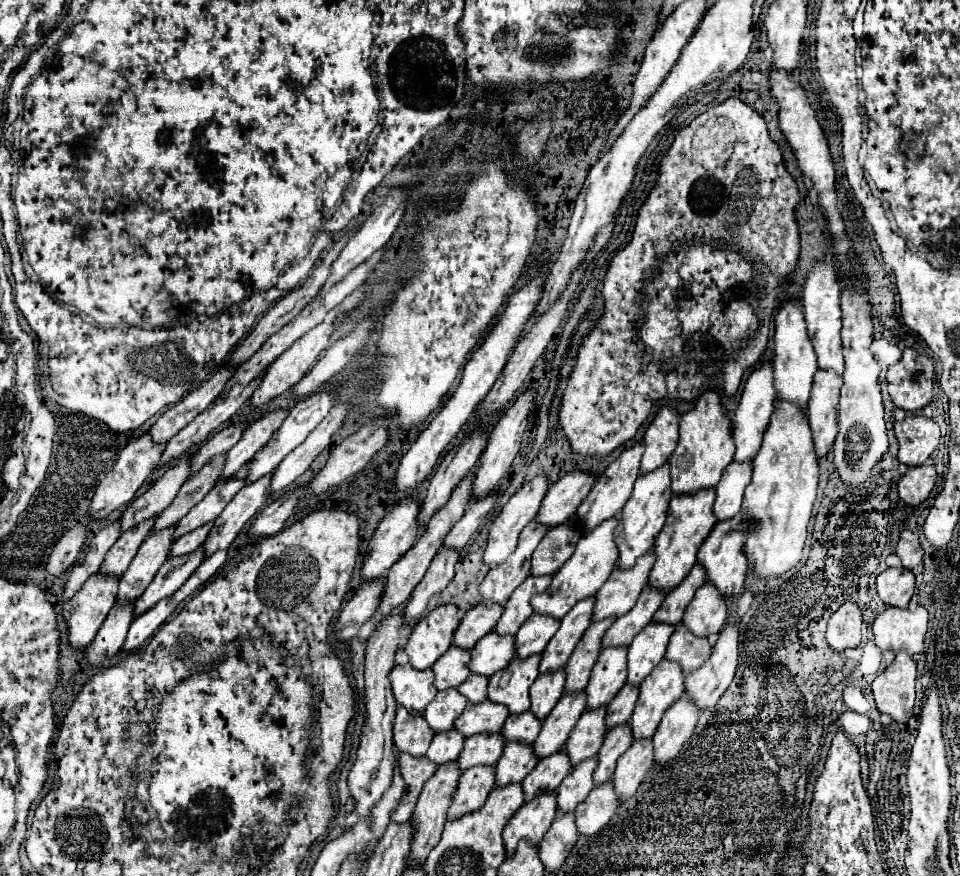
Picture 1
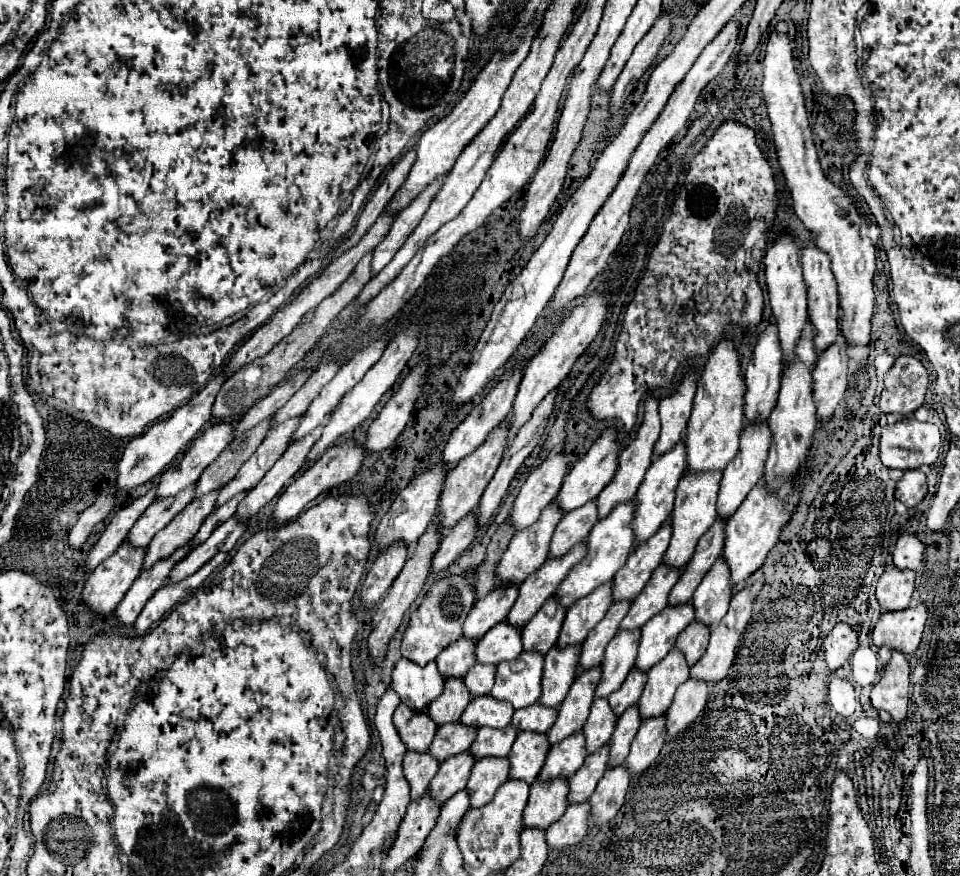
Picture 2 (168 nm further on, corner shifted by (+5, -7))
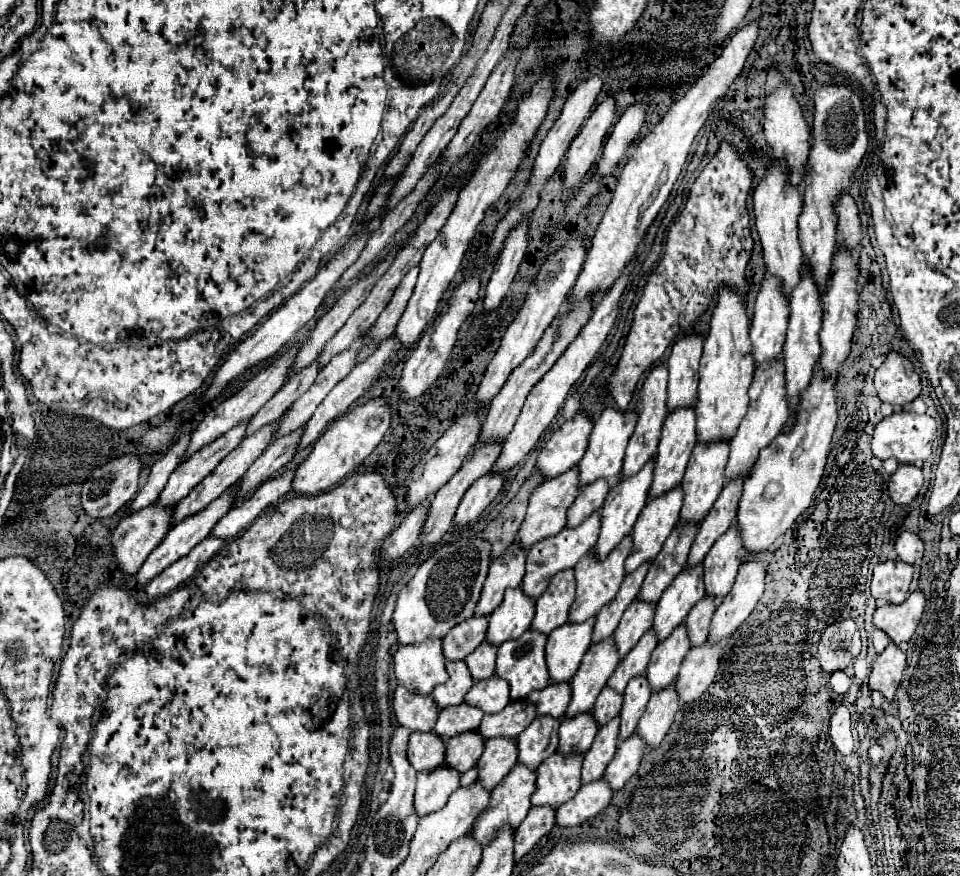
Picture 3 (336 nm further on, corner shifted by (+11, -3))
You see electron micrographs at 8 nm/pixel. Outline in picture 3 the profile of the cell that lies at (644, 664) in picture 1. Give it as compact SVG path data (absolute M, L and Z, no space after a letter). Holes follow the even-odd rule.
M698 563L696 567L686 567L676 579L668 585L660 603L656 603L654 615L654 631L658 639L666 639L676 625L684 621L688 611L706 595L704 589L704 567Z

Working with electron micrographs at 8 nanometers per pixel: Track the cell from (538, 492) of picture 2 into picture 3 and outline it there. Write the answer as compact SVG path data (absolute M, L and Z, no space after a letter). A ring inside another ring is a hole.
M576 413L572 419L564 421L560 429L554 431L546 447L540 451L536 463L544 479L552 479L572 469L582 459L588 447L588 437L592 433L592 427L594 423L588 417L588 413Z

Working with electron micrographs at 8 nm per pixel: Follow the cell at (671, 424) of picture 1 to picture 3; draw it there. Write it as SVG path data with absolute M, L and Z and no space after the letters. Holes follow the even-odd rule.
M686 335L680 337L670 353L668 369L668 409L674 411L678 407L688 407L696 399L698 387L698 363L702 357L702 335Z

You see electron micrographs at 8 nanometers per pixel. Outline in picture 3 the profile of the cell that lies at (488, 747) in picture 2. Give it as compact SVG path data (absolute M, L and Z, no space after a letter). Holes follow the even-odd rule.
M520 701L520 703L508 703L500 713L490 713L484 715L478 733L484 739L492 739L492 737L516 737L520 735L528 723L532 723L532 719L538 715L536 707L528 701Z

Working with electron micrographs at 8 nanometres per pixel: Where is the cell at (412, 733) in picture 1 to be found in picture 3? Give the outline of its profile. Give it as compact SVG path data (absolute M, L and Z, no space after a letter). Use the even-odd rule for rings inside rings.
M404 685L396 687L392 707L398 723L412 731L432 731L440 713L436 701L430 695L412 693Z

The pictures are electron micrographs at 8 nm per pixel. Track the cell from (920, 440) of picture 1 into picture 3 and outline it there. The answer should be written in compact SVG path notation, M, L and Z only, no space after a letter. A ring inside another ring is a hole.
M896 411L890 417L884 417L876 425L874 437L872 437L872 451L882 461L896 457L898 463L920 465L928 459L934 439L936 439L936 421L930 415L918 415L912 411Z

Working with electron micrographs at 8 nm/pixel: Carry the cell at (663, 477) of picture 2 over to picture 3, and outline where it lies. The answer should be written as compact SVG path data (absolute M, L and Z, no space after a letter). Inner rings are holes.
M680 407L676 411L672 411L666 417L664 427L662 427L662 437L660 437L660 445L658 445L658 453L656 453L656 469L654 469L654 481L650 487L650 497L658 497L658 495L670 491L672 487L676 487L680 483L696 441L698 439L696 439L696 411L694 411L694 407Z

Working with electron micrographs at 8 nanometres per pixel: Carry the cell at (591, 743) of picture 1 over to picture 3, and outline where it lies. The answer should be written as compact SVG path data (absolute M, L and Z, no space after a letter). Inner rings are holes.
M604 687L592 709L598 725L606 725L612 717L616 717L622 711L622 703L624 703L624 697L620 693L616 693L610 687Z

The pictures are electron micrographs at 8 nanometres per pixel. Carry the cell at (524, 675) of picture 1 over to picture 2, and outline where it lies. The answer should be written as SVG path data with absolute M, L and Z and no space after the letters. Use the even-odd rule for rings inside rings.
M522 651L518 659L500 663L496 669L496 681L492 697L510 703L514 709L530 707L538 701L542 679L544 655L536 651Z

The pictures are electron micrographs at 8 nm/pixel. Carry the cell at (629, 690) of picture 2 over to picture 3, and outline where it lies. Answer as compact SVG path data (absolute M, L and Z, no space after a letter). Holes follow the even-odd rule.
M646 631L642 635L642 639L634 645L634 649L620 661L620 665L616 667L616 671L608 679L608 687L612 687L618 693L624 693L626 683L632 677L636 677L636 675L640 675L640 673L646 671L650 655L652 655L652 651L654 651L656 645L658 645L656 633L654 631Z

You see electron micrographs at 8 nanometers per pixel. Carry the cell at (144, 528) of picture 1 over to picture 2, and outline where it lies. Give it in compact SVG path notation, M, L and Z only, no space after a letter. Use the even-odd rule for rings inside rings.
M188 487L186 491L182 491L170 499L154 501L144 511L144 515L134 523L134 527L130 529L130 533L126 537L126 543L132 547L138 547L138 549L144 549L152 541L152 537L160 529L164 529L192 501L192 495L194 495L194 487Z

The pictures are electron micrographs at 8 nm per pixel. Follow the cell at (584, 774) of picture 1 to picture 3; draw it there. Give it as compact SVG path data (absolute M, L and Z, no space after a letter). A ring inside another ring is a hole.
M614 717L610 723L600 727L592 747L584 755L582 783L592 783L604 775L606 765L612 761L618 749L618 733L620 733L620 717Z

